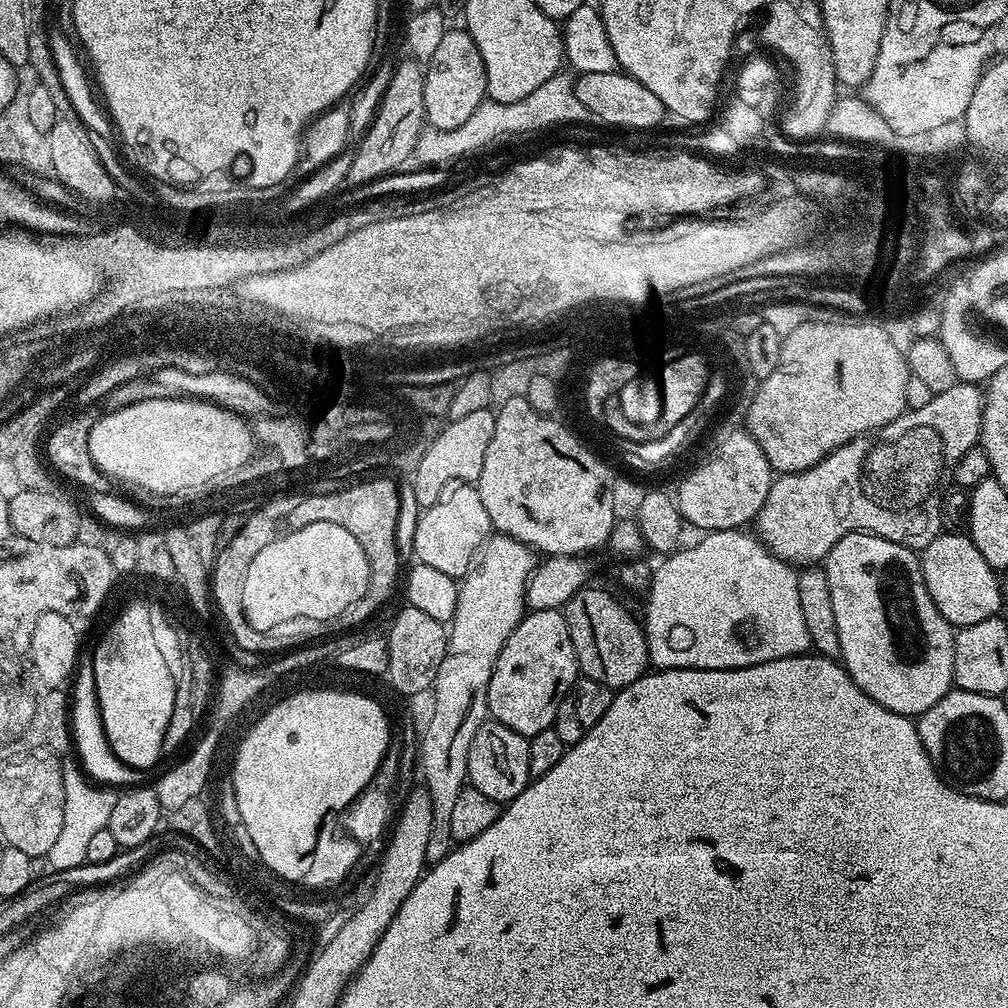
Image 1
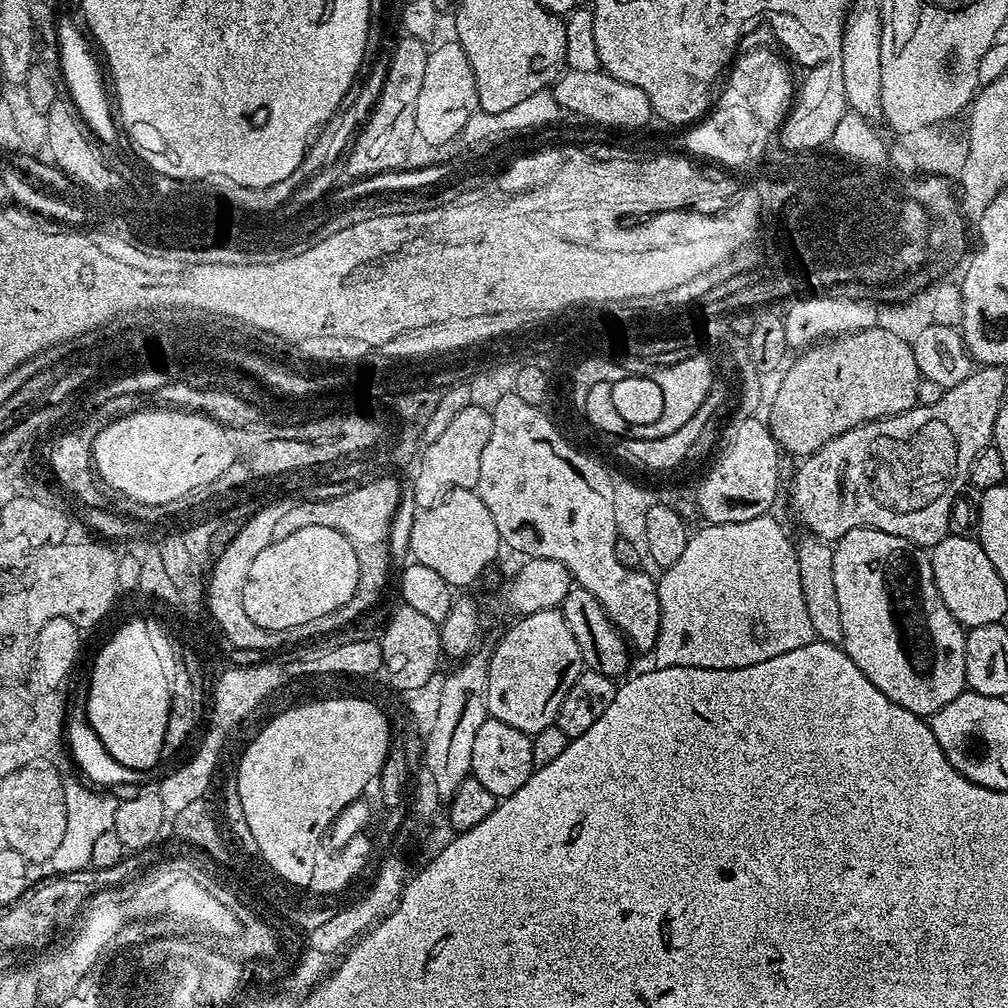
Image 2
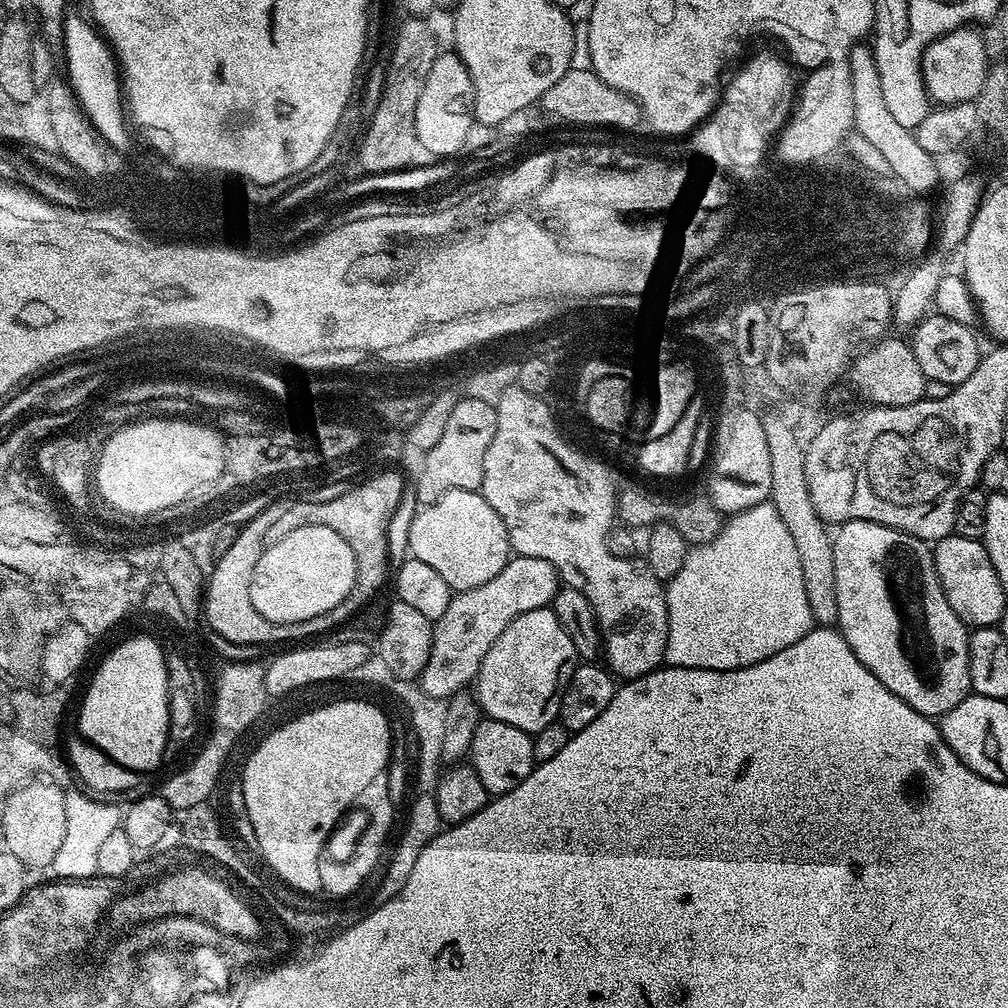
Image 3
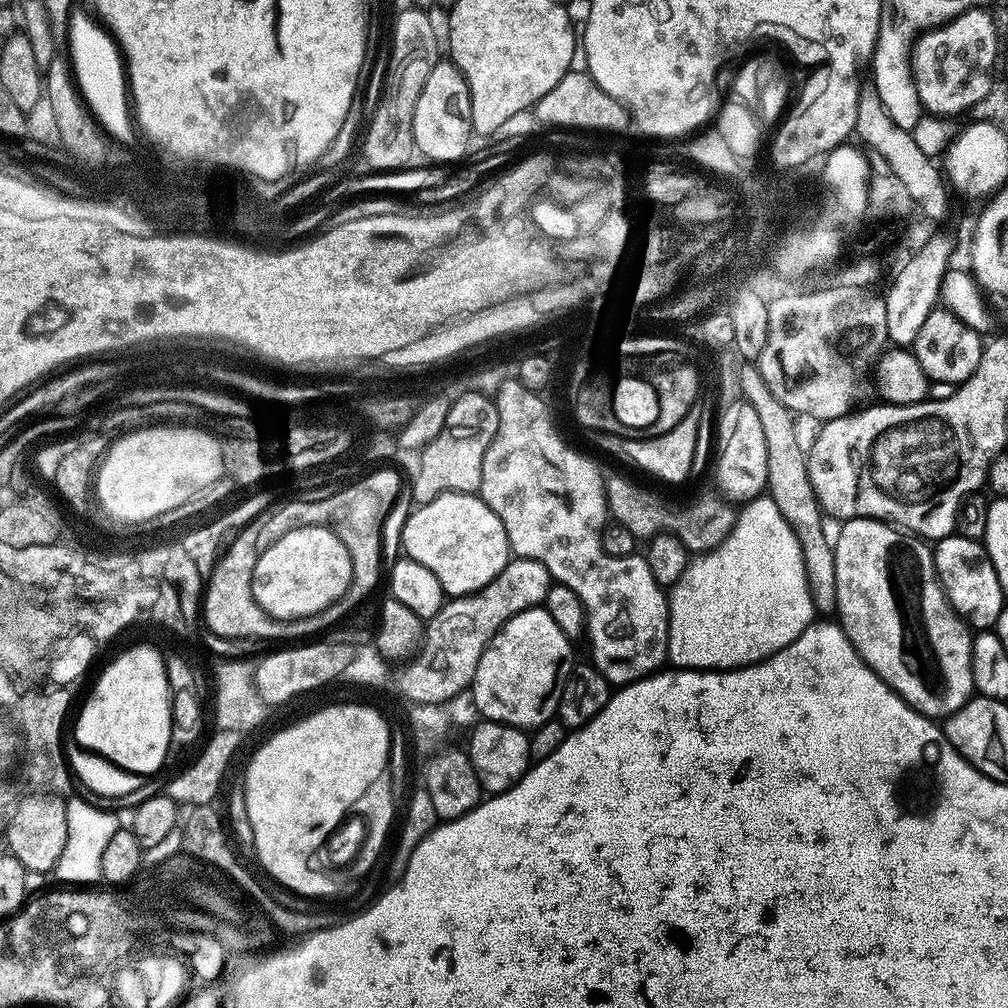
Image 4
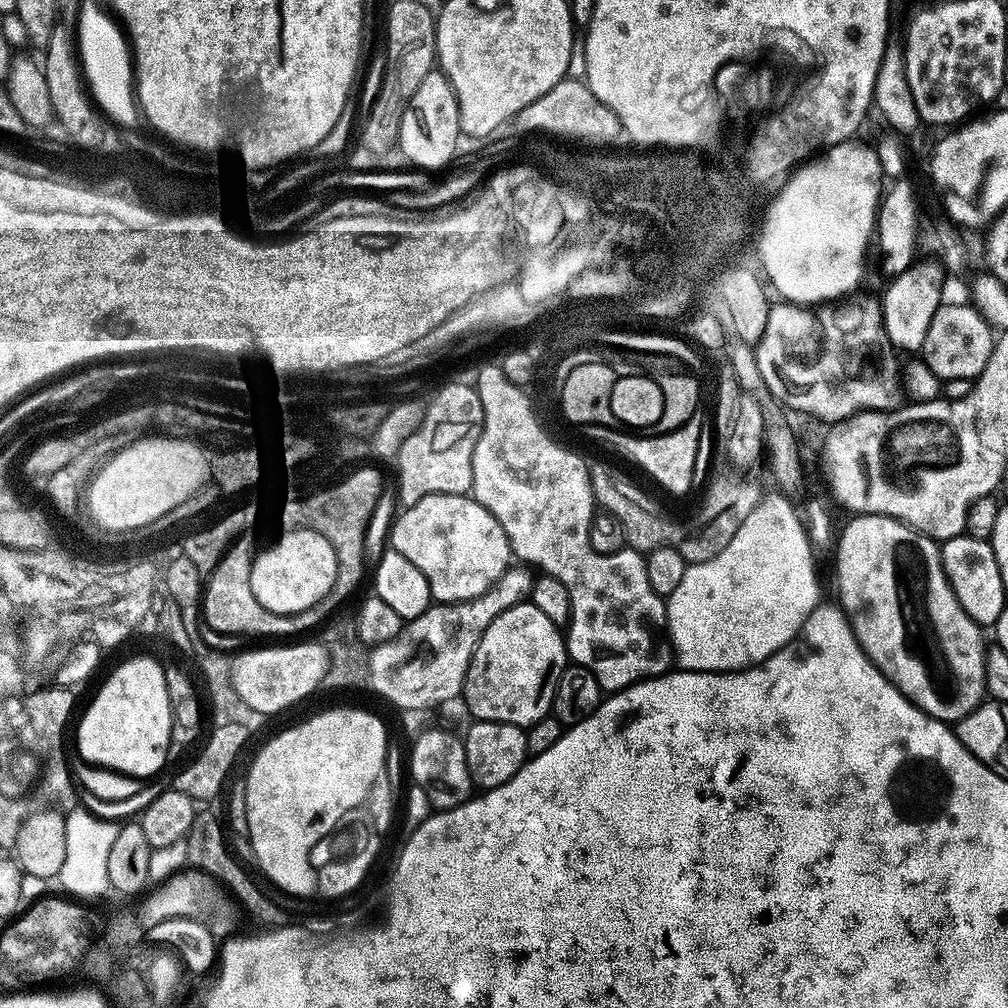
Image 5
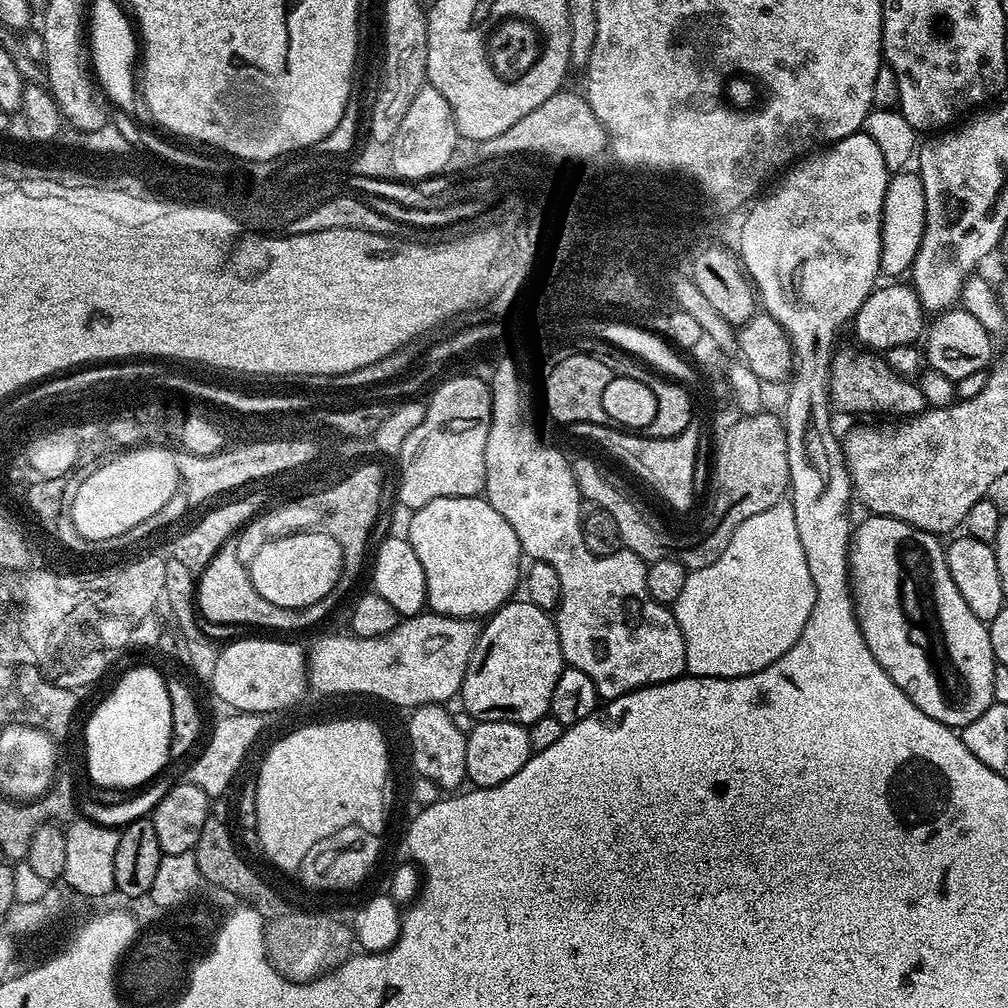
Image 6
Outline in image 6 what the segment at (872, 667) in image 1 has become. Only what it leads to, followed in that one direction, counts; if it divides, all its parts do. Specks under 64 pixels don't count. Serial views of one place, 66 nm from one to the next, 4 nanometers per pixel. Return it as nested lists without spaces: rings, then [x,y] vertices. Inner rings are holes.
[[[872,514],[867,518],[869,520],[862,521],[860,528],[858,524],[850,545],[850,583],[856,618],[860,622],[862,634],[866,638],[866,646],[870,646],[870,654],[874,654],[878,666],[882,666],[882,670],[886,670],[886,674],[892,679],[894,686],[898,686],[898,690],[905,692],[910,698],[910,702],[914,702],[914,706],[918,706],[918,710],[922,710],[922,714],[942,722],[953,730],[963,730],[967,724],[974,722],[974,718],[982,718],[982,714],[986,714],[986,710],[994,702],[994,670],[997,663],[994,658],[994,650],[990,646],[988,625],[978,618],[978,614],[974,614],[974,610],[970,610],[970,606],[966,606],[966,598],[962,598],[958,586],[954,586],[954,578],[950,578],[950,566],[946,562],[946,548],[943,543],[940,545],[941,537],[939,535],[923,532],[921,528],[910,526],[906,522],[896,520],[893,516]]]

